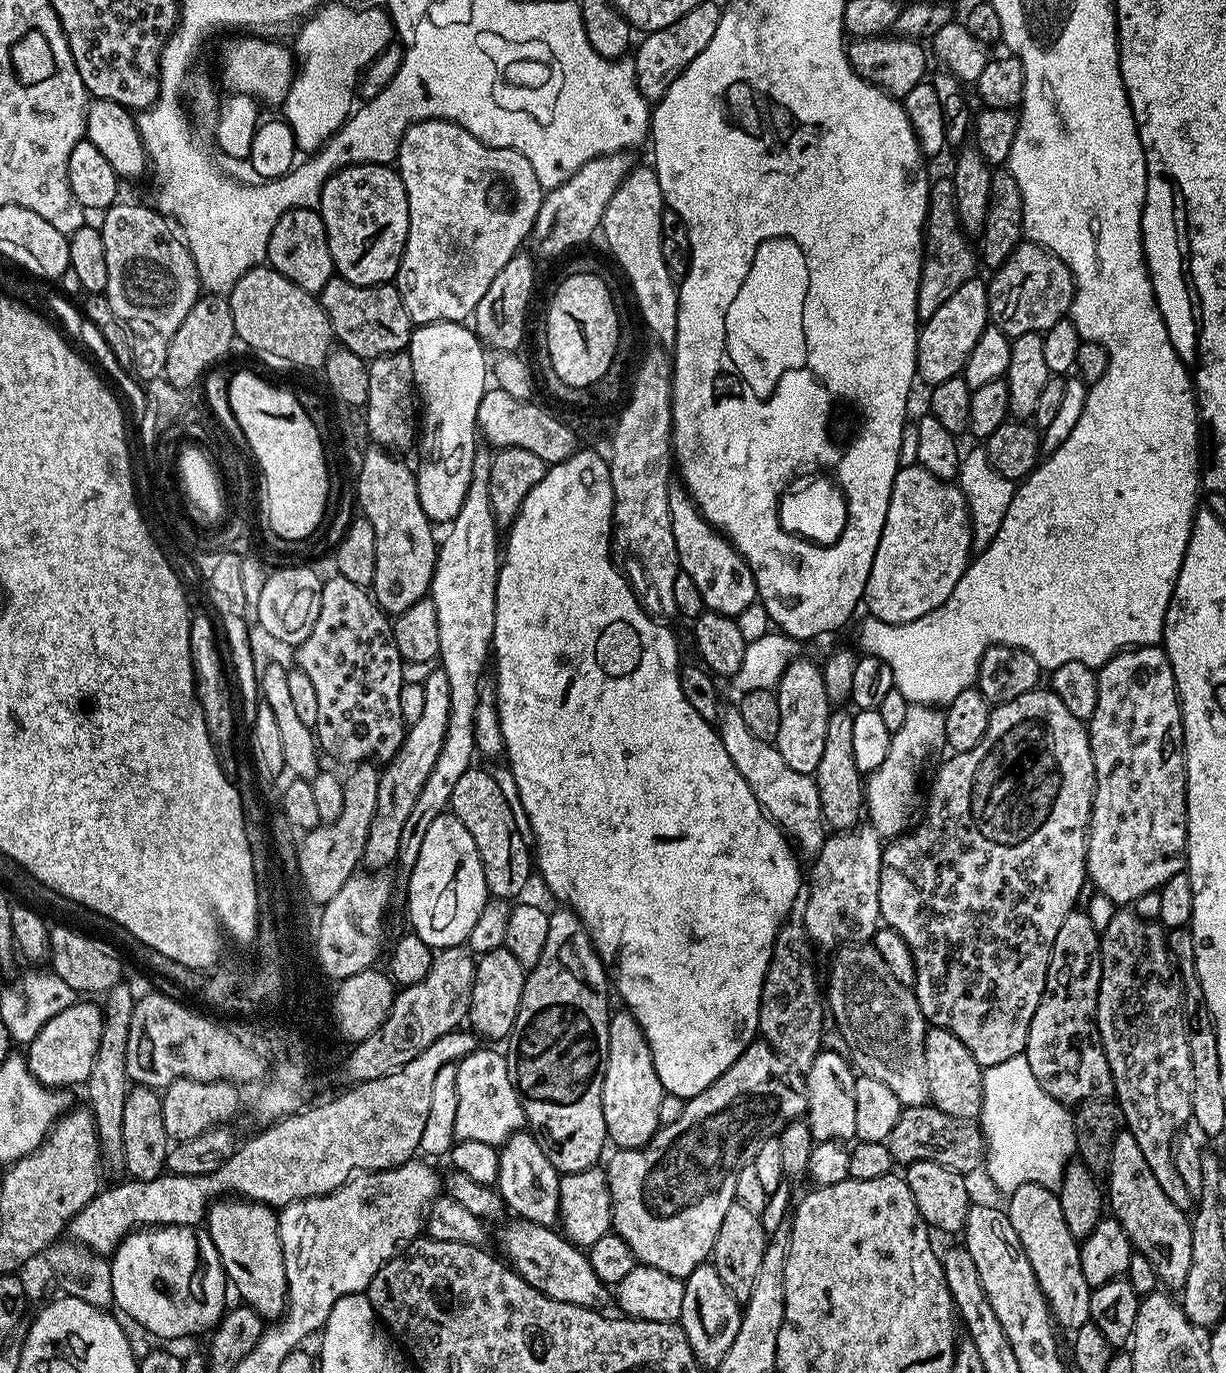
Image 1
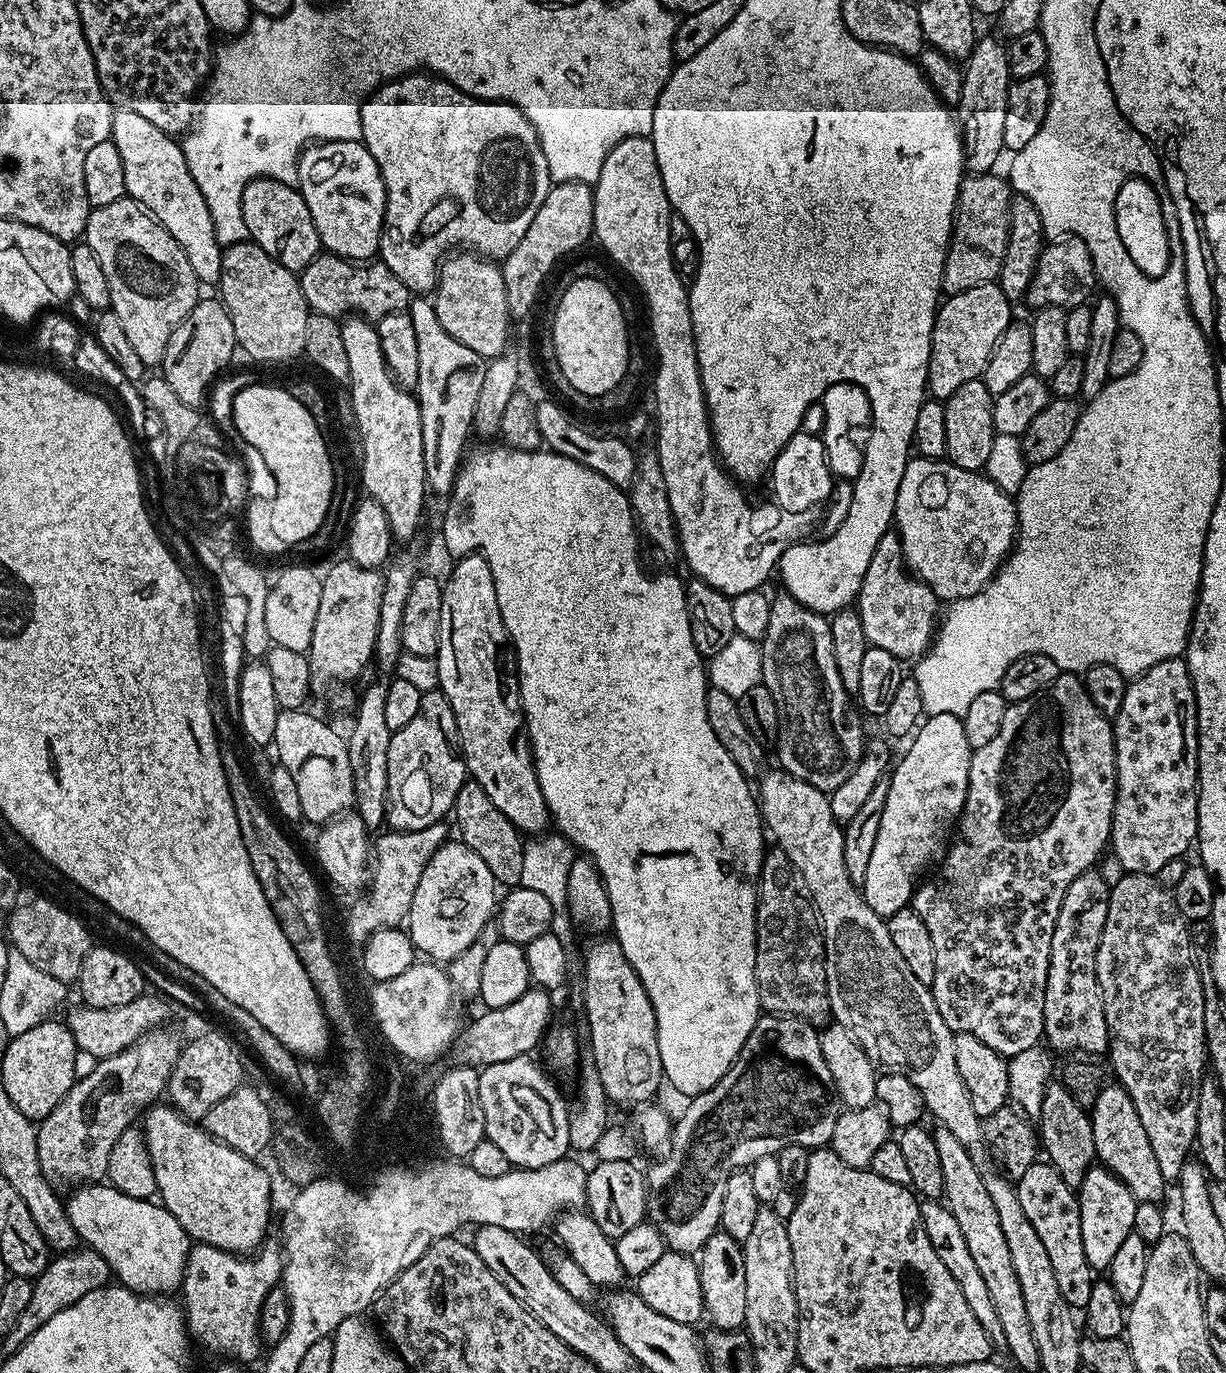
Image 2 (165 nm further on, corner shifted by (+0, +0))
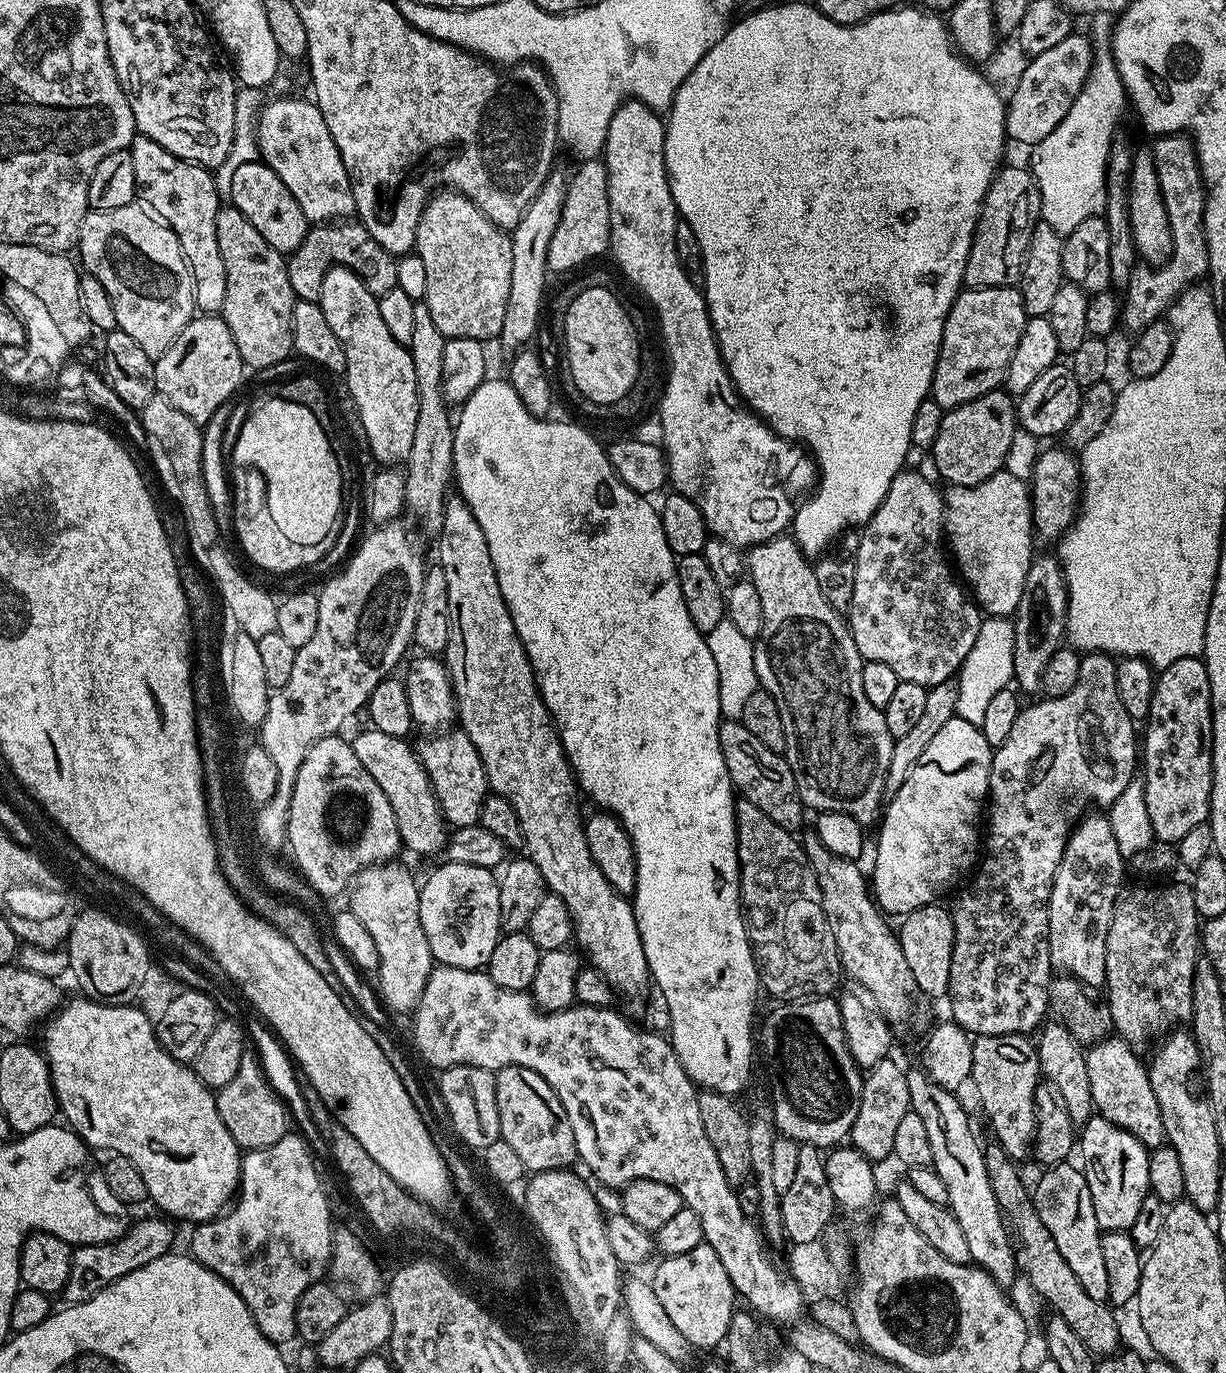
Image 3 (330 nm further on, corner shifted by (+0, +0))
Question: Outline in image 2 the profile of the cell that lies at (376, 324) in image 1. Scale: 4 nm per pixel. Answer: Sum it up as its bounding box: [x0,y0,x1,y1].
[298,254,410,322]

